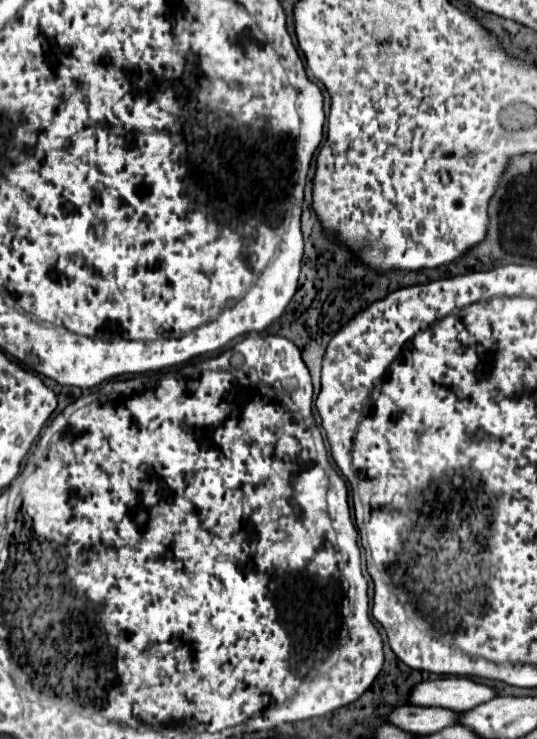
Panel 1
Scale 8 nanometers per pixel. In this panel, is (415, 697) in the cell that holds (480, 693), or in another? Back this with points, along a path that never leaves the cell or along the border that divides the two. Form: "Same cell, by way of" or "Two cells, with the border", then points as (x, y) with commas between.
Same cell, by way of (448, 693)

